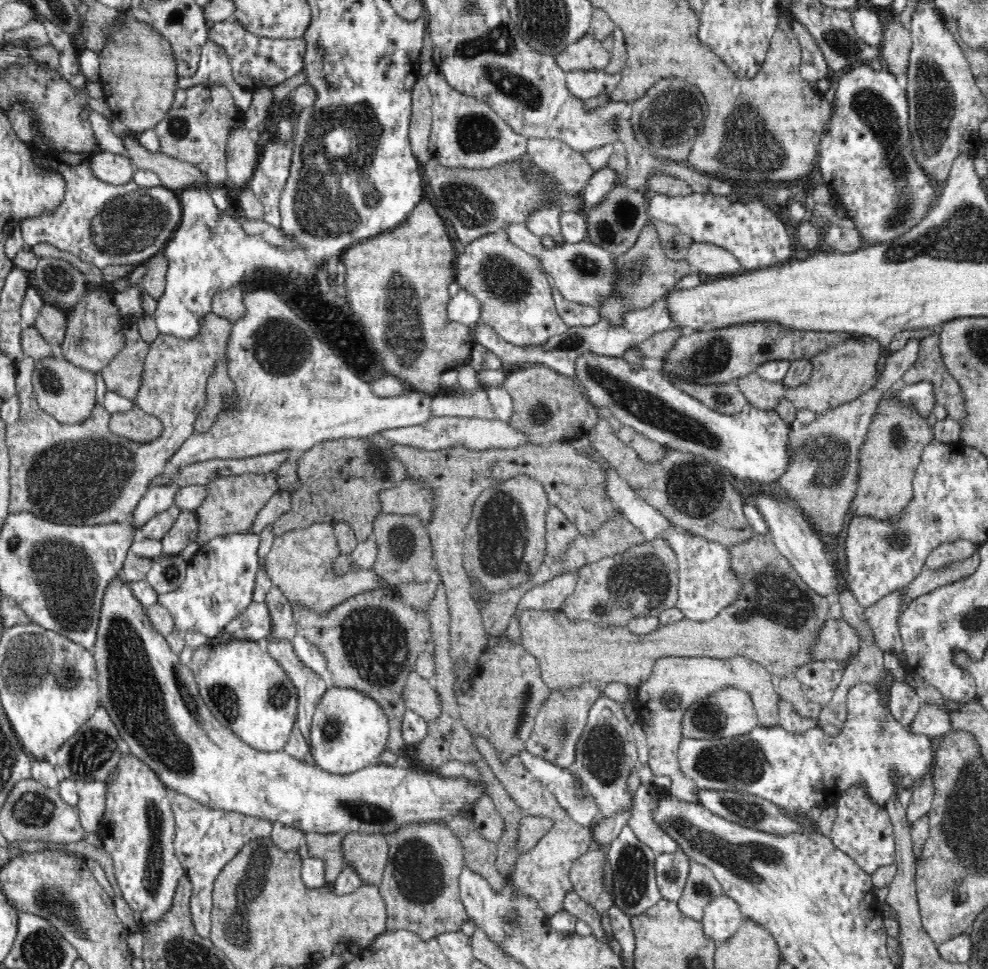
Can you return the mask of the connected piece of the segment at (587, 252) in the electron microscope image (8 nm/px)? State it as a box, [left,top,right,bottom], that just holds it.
[503,222,617,310]

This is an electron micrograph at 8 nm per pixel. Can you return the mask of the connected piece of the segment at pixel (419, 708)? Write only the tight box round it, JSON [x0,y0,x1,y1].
[402,672,442,722]

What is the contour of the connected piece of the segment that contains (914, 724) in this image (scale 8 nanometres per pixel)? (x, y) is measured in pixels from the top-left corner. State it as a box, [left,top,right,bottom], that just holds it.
[909,696,964,738]

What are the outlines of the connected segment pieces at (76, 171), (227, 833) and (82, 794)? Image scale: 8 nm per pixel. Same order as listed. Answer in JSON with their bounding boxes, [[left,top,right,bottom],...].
[[3,100,182,269],[167,787,272,938],[78,782,106,834]]

